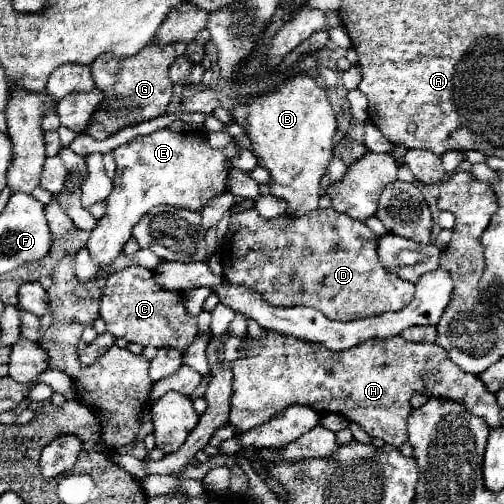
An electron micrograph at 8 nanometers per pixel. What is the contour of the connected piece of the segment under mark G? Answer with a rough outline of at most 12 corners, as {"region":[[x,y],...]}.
{"region":[[173,46],[91,64],[105,100],[87,134],[163,116],[173,100]]}

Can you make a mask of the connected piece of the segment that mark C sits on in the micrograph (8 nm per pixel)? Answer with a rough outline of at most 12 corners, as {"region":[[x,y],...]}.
{"region":[[131,266],[107,278],[109,334],[185,352],[197,336],[183,294]]}

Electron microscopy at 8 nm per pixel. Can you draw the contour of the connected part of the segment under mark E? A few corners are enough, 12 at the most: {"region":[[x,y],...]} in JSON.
{"region":[[161,128],[115,148],[87,250],[109,276],[155,204],[203,210],[235,144]]}

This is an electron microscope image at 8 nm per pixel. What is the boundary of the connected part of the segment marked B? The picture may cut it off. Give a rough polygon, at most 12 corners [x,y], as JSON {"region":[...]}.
{"region":[[311,76],[237,106],[289,218],[317,210],[337,118]]}

